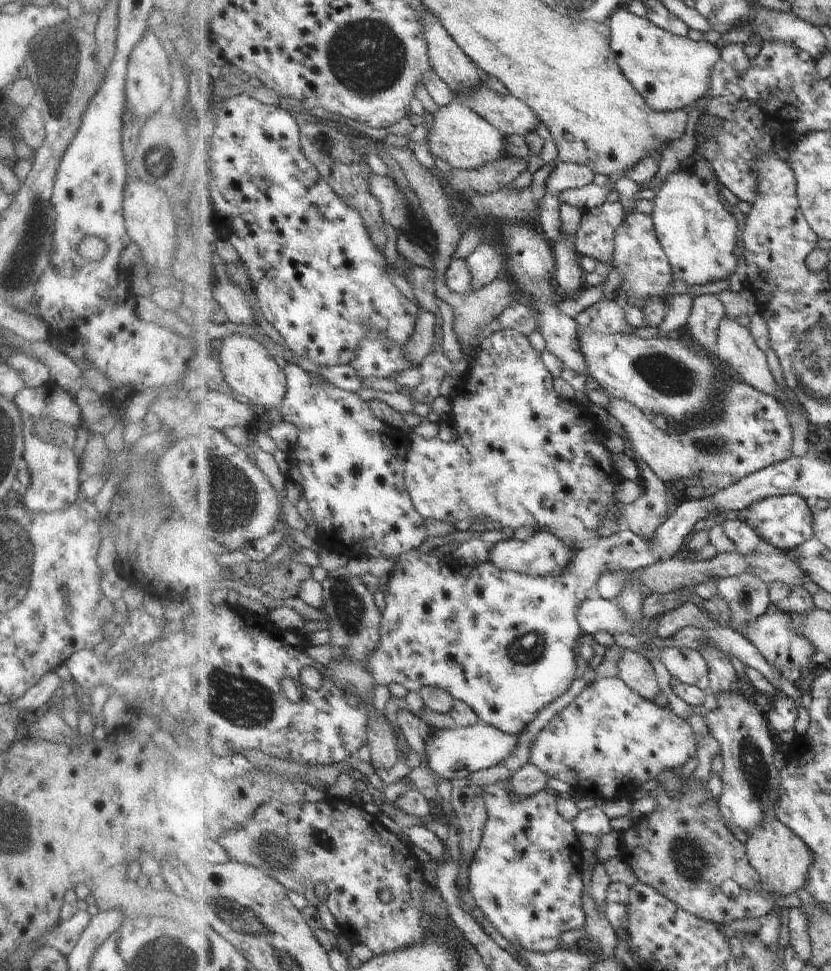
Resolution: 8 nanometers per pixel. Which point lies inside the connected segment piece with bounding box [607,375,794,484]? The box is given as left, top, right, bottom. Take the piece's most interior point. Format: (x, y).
(753, 432)

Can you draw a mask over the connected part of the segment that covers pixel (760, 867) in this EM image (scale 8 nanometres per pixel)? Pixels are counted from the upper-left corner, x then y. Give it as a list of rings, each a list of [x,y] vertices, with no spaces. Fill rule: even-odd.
[[[782,820],[765,821],[762,827],[757,827],[745,842],[746,853],[750,863],[760,872],[763,880],[772,888],[774,895],[793,894],[804,889],[806,874],[813,862],[813,853],[805,841],[793,832]]]

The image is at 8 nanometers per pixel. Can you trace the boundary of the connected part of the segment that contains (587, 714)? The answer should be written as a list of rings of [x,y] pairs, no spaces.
[[[618,675],[599,679],[585,687],[573,702],[550,720],[532,744],[529,762],[551,778],[569,783],[571,790],[579,794],[585,793],[593,799],[619,800],[629,799],[645,782],[657,779],[665,771],[680,769],[695,757],[700,757],[700,750],[691,725],[669,708],[645,700]]]

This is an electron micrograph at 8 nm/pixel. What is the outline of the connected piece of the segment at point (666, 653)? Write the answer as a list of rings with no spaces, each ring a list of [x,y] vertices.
[[[689,647],[663,648],[659,658],[668,672],[681,682],[711,693],[711,670],[705,657],[698,650]]]

